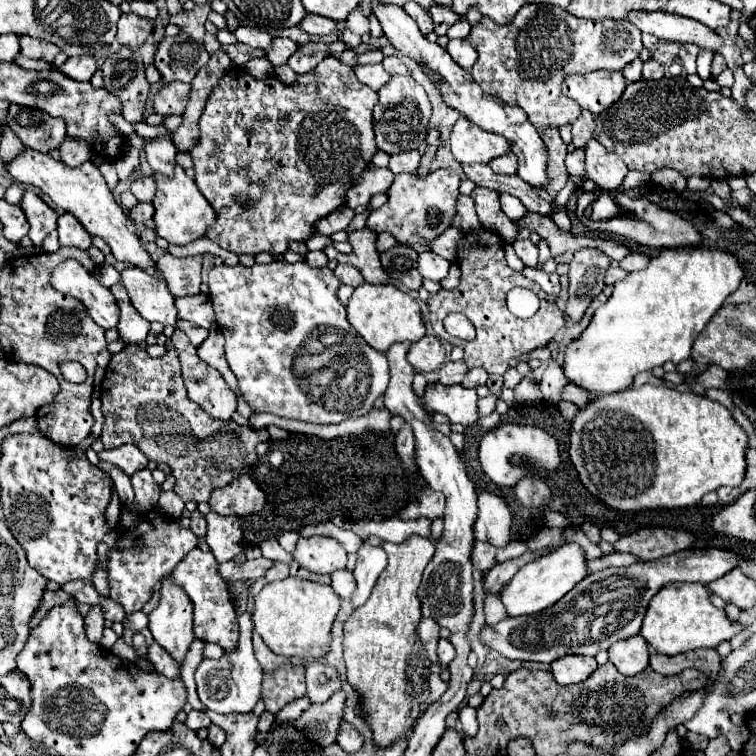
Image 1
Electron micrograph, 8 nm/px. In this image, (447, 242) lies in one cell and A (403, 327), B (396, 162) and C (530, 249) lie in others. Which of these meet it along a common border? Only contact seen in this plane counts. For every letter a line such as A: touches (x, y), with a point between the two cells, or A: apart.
A: apart
B: apart
C: apart

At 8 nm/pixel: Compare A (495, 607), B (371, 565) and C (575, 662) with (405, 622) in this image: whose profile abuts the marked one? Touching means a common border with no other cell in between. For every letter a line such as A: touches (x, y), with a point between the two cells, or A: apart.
A: apart
B: touches (377, 578)
C: apart

